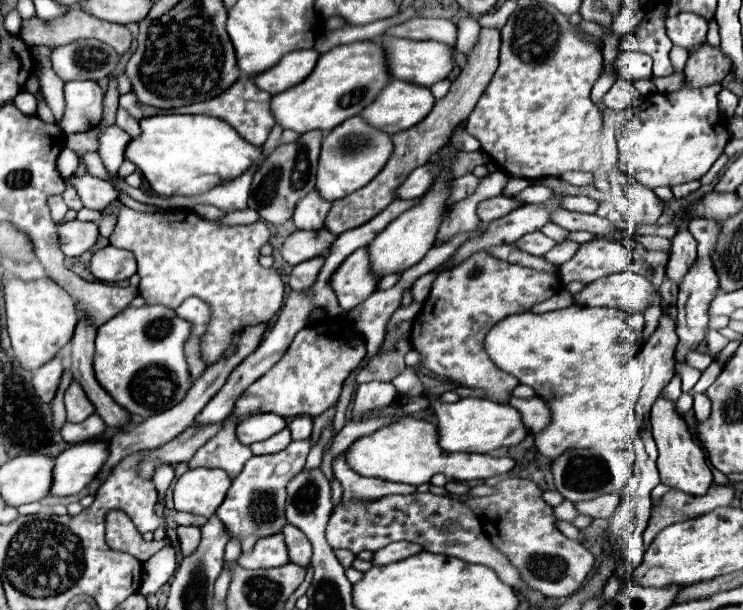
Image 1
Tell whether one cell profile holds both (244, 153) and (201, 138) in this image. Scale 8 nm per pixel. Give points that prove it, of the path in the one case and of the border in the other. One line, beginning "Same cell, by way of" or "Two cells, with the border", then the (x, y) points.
Same cell, by way of (228, 152)

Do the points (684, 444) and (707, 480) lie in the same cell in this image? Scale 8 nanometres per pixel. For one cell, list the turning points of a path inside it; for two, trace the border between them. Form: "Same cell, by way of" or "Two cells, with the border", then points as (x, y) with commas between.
Same cell, by way of (695, 452)

